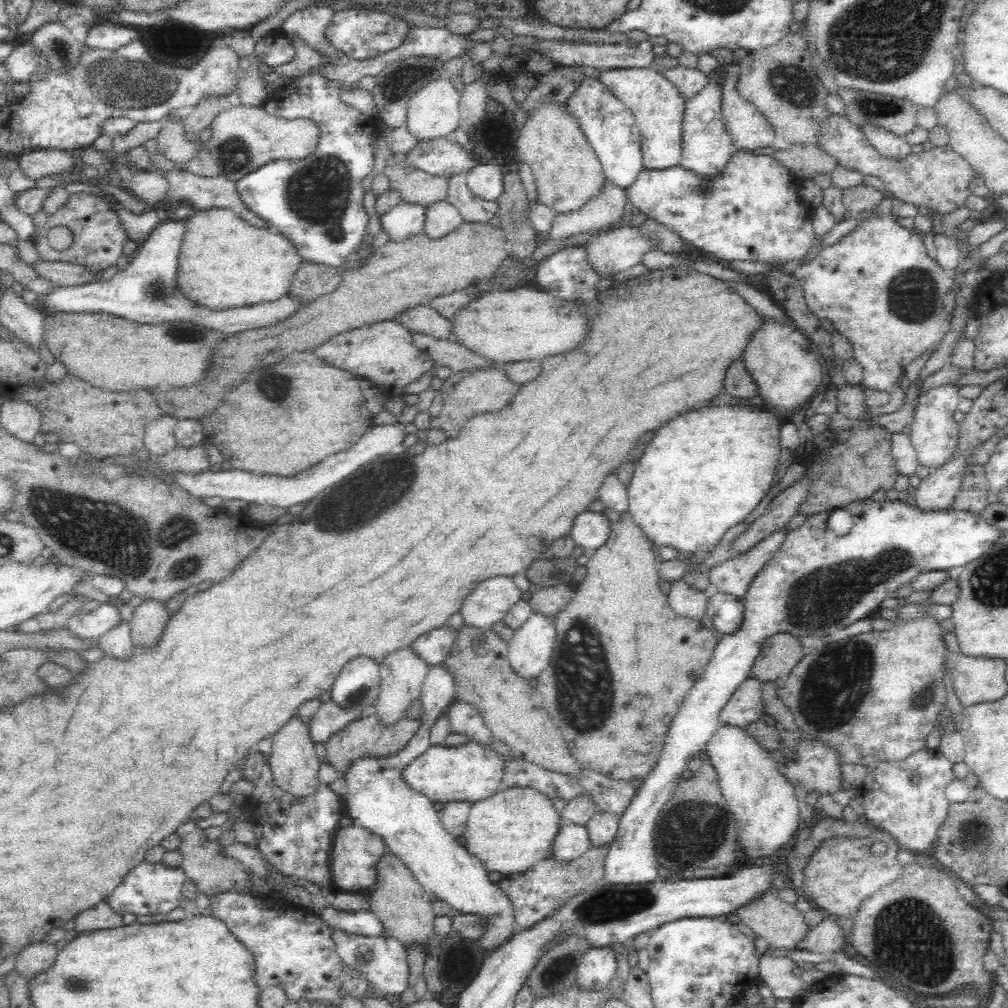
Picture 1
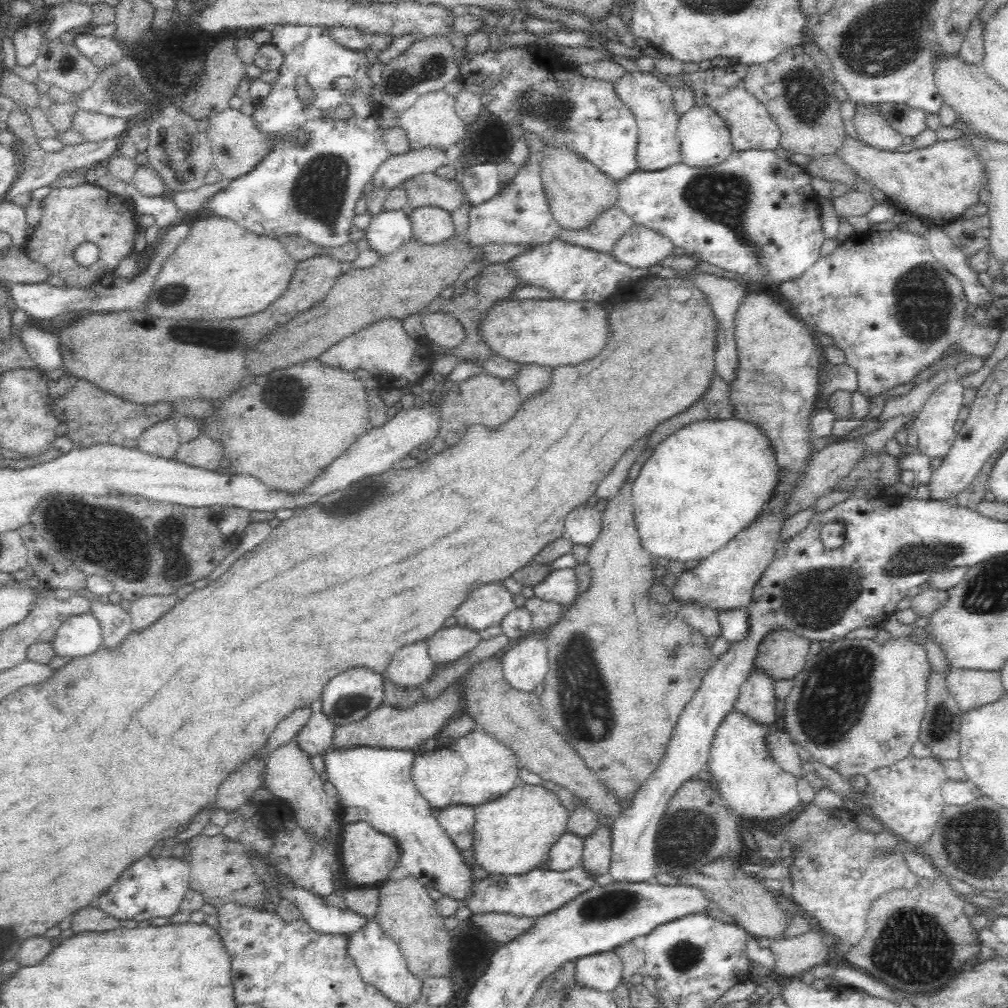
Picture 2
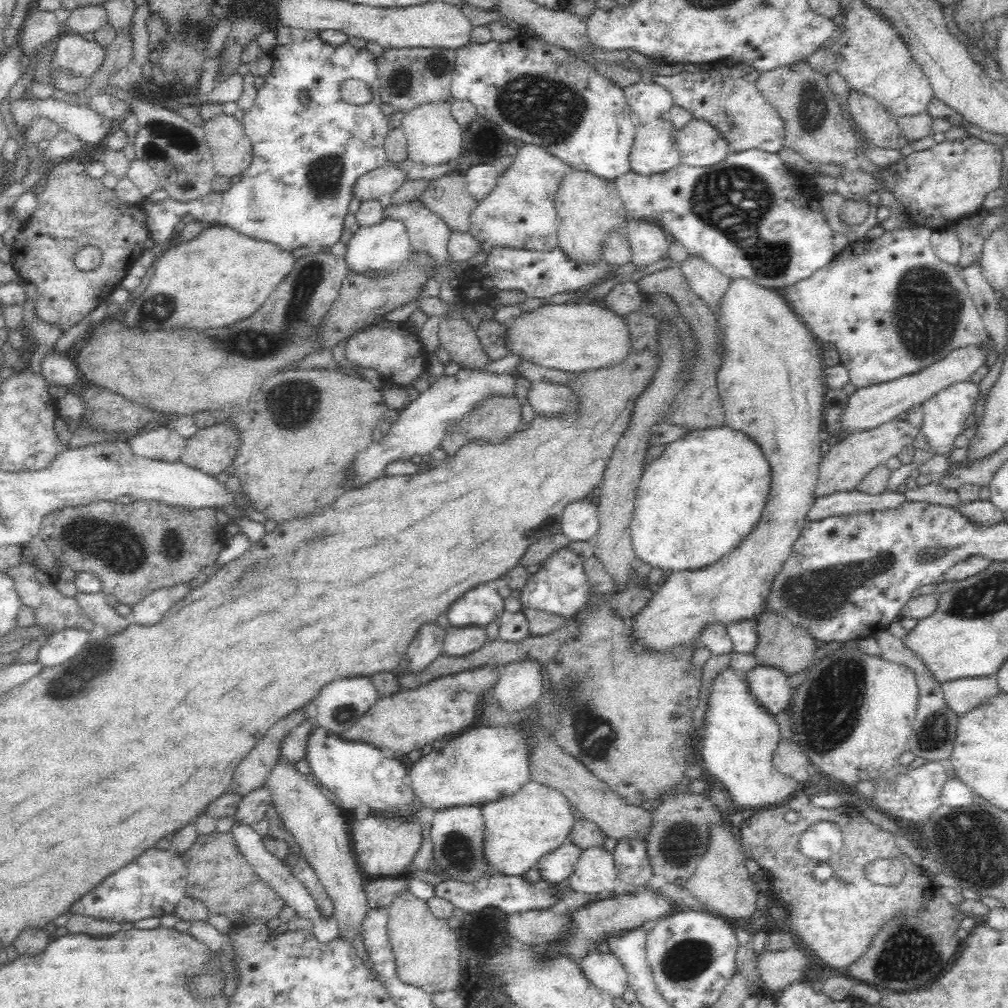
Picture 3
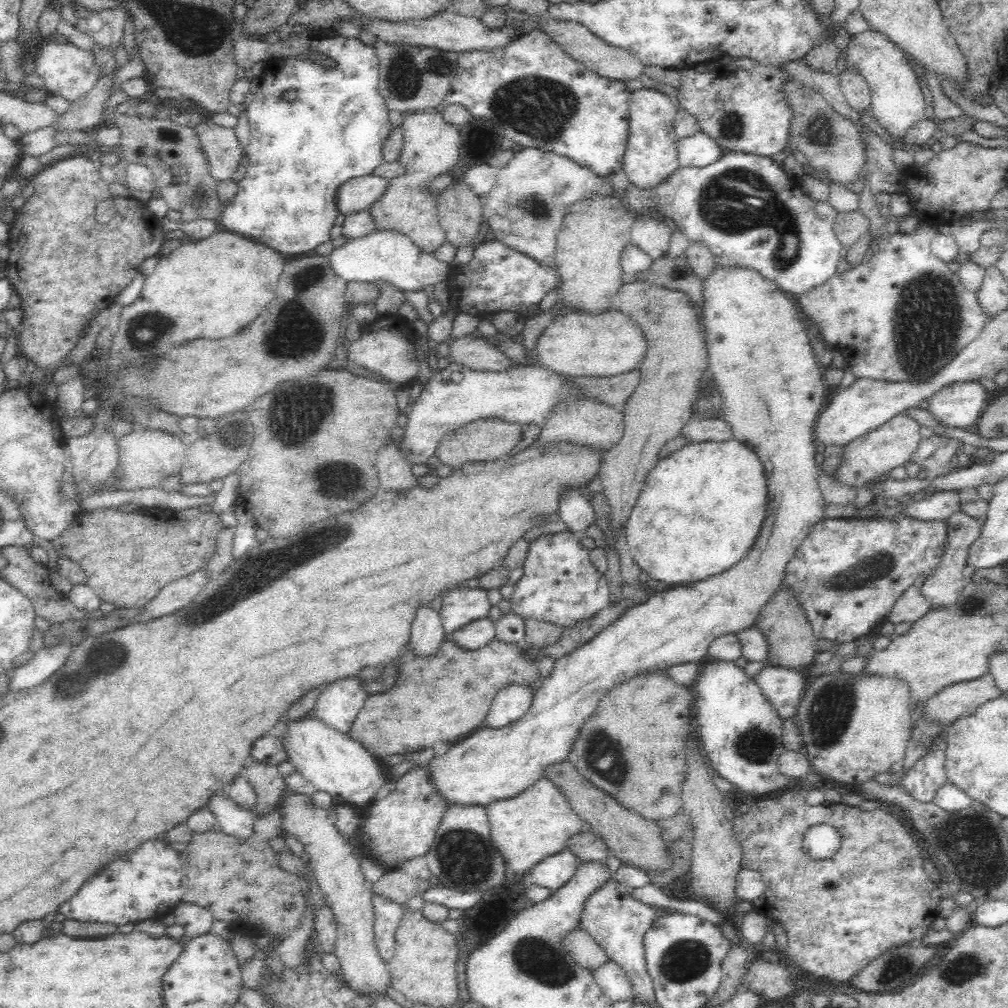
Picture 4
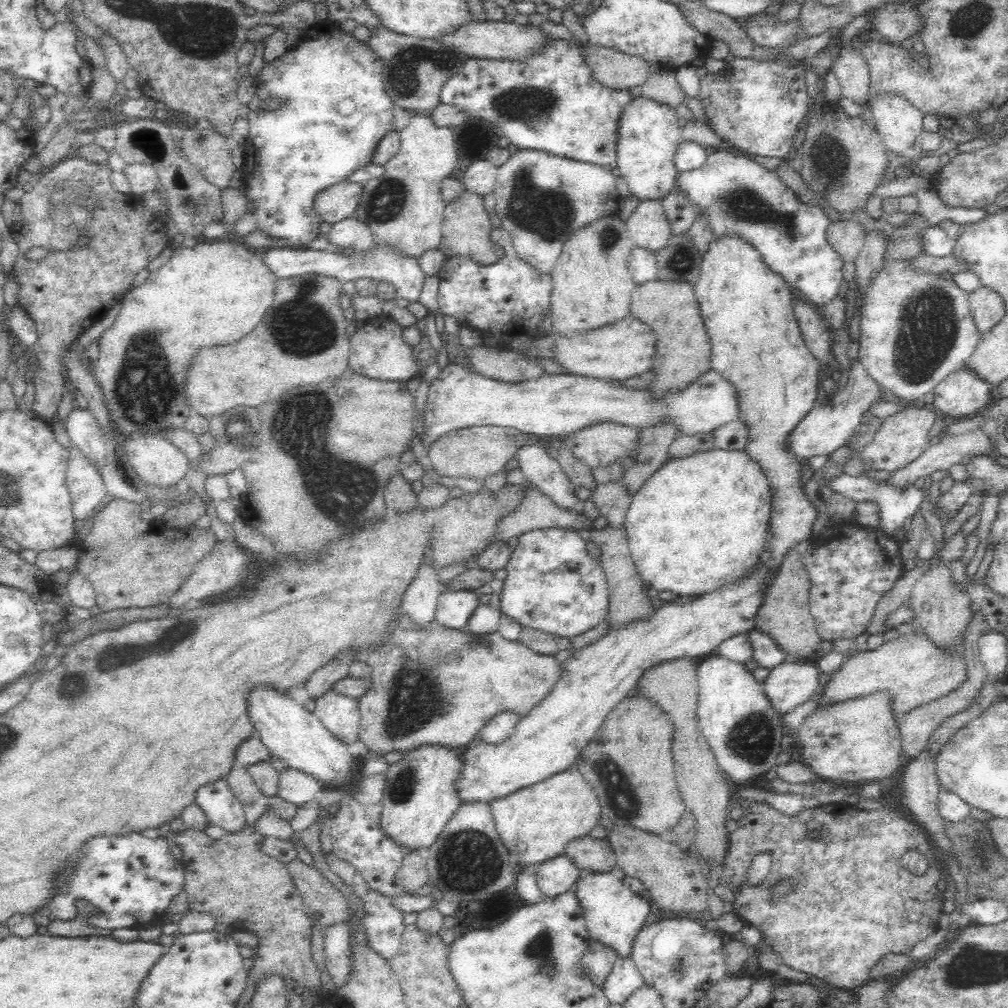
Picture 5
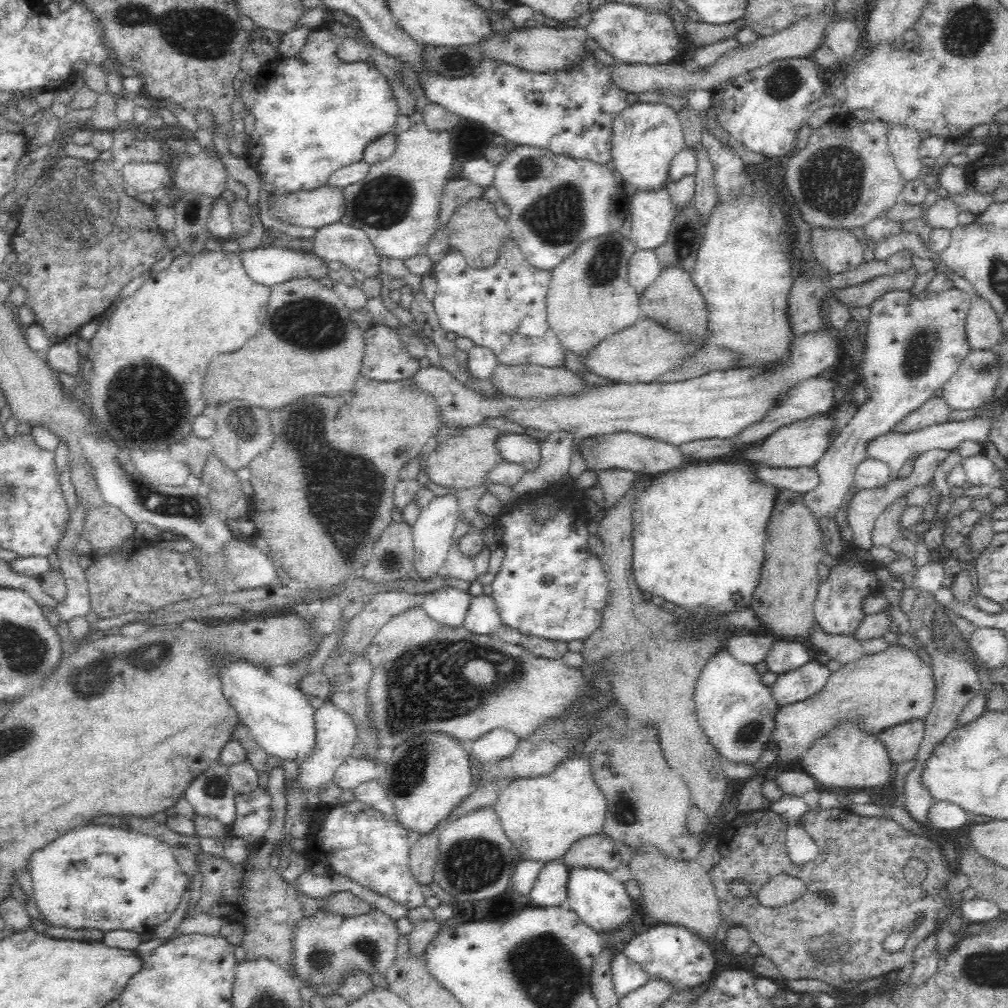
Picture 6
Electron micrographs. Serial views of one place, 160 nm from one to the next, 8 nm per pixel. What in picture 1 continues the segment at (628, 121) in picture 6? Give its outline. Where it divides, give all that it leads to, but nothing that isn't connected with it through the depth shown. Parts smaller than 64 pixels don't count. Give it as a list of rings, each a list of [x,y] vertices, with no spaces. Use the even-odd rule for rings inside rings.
[[[653,66],[606,69],[599,72],[597,79],[630,109],[641,136],[644,168],[662,170],[678,166],[682,154],[682,120],[689,98]]]

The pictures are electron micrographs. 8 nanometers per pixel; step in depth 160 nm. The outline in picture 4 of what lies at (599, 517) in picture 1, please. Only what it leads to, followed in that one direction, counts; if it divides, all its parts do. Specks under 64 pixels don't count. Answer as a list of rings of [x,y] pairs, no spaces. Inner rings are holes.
[[[566,490],[564,493],[559,504],[558,519],[566,524],[568,532],[578,537],[587,535],[598,517],[594,507],[580,490]]]

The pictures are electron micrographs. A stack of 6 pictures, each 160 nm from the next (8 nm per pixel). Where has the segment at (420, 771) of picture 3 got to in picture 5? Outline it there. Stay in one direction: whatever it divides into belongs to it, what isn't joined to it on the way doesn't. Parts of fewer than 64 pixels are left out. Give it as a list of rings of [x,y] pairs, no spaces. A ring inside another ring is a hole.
[[[727,237],[720,243],[713,240],[710,251],[703,256],[700,279],[693,290],[703,325],[712,344],[711,369],[727,380],[734,389],[738,409],[737,419],[747,430],[743,449],[750,458],[761,465],[769,480],[772,508],[767,528],[768,536],[759,560],[741,577],[718,585],[718,588],[710,592],[671,597],[662,606],[654,607],[646,616],[609,629],[604,636],[600,636],[588,646],[578,650],[572,649],[572,654],[560,662],[558,680],[555,680],[546,693],[546,698],[542,698],[540,704],[530,708],[526,716],[521,716],[518,725],[506,740],[493,744],[477,739],[459,750],[462,768],[454,782],[454,788],[461,802],[489,803],[540,783],[554,774],[567,770],[568,767],[573,767],[579,752],[594,738],[608,712],[618,704],[618,701],[626,698],[644,672],[664,662],[674,662],[680,658],[698,660],[702,656],[708,656],[723,640],[754,629],[758,609],[764,604],[764,598],[770,586],[774,584],[778,568],[784,562],[786,554],[789,554],[792,548],[800,547],[807,542],[811,538],[810,534],[818,515],[824,517],[804,491],[802,484],[804,459],[800,459],[798,453],[790,447],[792,430],[797,428],[802,418],[817,405],[816,398],[822,383],[818,381],[818,370],[821,370],[819,363],[809,352],[794,314],[795,293],[788,288],[780,275],[770,271],[762,263],[760,255],[750,245],[734,237],[732,239]]]

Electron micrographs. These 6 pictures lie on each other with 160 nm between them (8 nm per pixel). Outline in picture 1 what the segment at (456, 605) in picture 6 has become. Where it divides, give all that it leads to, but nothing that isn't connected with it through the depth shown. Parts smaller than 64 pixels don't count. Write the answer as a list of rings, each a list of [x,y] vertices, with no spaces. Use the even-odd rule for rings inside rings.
[[[493,576],[482,580],[465,598],[459,611],[464,624],[486,629],[503,620],[510,607],[521,599],[513,576]]]

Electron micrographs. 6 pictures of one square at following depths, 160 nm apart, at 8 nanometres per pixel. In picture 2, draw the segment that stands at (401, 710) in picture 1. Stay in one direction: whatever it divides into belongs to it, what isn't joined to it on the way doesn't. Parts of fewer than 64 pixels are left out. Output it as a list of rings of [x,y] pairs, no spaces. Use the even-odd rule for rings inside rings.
[[[424,640],[399,648],[385,668],[385,678],[400,688],[420,688],[433,673],[435,664],[430,660]]]

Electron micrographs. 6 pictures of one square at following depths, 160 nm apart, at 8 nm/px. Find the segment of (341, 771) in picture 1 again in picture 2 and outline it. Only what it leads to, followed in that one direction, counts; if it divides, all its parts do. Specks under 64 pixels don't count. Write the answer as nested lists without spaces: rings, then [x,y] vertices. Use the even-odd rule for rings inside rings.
[[[452,684],[442,692],[439,700],[426,702],[422,698],[419,704],[414,706],[414,709],[402,711],[381,705],[362,720],[337,726],[331,749],[340,751],[360,746],[383,749],[420,749],[426,740],[433,739],[439,734],[450,718],[462,714],[462,711],[461,696],[456,685]]]

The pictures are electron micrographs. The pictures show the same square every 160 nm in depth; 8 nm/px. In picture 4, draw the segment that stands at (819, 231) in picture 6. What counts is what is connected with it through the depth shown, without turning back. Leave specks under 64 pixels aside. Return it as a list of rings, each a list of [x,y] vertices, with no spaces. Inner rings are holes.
[[[860,209],[839,212],[835,219],[834,231],[842,246],[849,249],[869,230],[871,221]]]

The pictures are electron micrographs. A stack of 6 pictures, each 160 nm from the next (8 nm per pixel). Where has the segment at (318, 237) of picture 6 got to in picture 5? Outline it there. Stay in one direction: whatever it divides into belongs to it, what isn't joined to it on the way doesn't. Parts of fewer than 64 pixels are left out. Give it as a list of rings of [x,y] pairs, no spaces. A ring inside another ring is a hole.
[[[350,217],[332,224],[329,234],[331,248],[341,247],[351,248],[354,252],[366,252],[368,248],[374,246],[373,233],[365,222],[358,218]]]

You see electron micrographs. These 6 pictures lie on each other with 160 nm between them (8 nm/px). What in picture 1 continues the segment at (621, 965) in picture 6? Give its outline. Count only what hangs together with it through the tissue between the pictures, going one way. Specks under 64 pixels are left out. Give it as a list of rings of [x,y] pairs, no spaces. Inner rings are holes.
[[[611,945],[589,948],[582,955],[582,962],[578,964],[578,985],[586,989],[608,987],[610,980],[614,978],[616,963]]]

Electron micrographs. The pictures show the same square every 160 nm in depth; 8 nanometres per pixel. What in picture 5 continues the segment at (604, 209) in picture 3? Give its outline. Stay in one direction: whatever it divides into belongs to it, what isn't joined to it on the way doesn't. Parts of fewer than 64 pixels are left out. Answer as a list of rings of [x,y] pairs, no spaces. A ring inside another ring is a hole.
[[[619,213],[602,216],[590,224],[572,230],[556,267],[551,272],[553,290],[549,314],[553,333],[596,329],[628,316],[636,284],[627,269],[627,260],[635,245]]]

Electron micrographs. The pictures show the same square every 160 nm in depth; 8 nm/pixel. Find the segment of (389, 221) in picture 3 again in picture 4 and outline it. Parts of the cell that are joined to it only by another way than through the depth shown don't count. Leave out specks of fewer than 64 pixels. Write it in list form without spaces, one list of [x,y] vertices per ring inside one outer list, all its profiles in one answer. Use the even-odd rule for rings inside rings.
[[[378,230],[348,239],[328,256],[334,271],[350,282],[375,283],[386,280],[403,293],[423,291],[424,288],[448,280],[451,265],[441,262],[432,253],[423,253],[408,236],[397,230]]]

